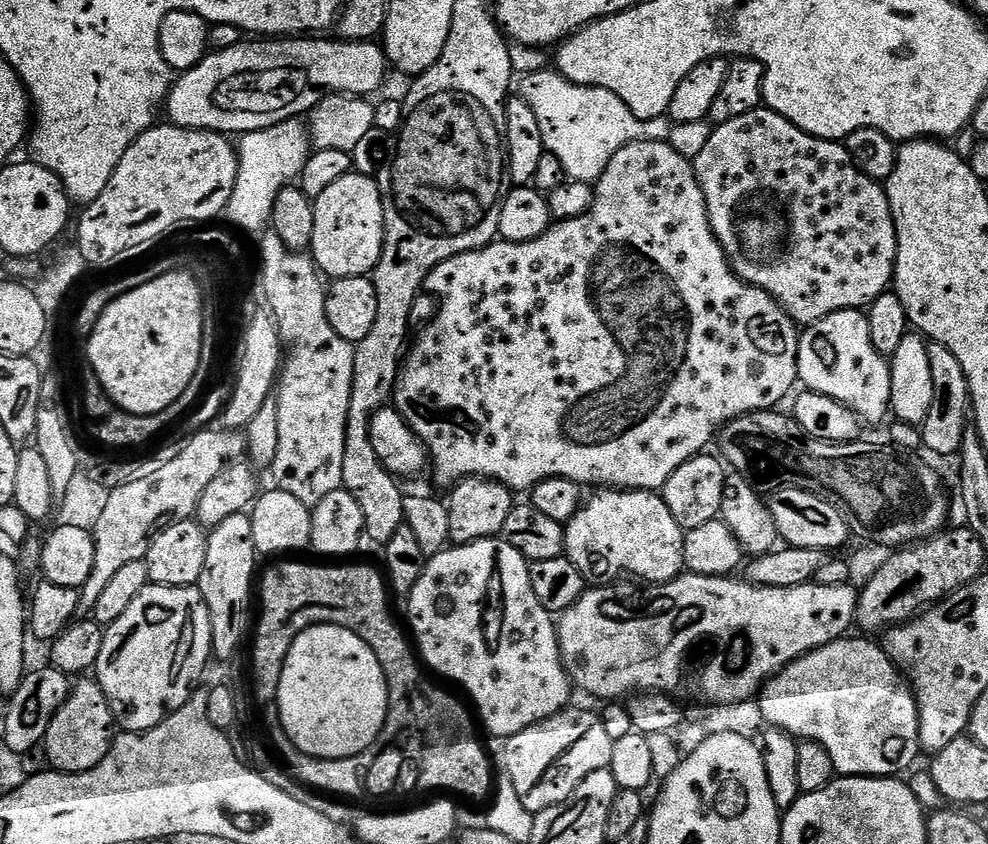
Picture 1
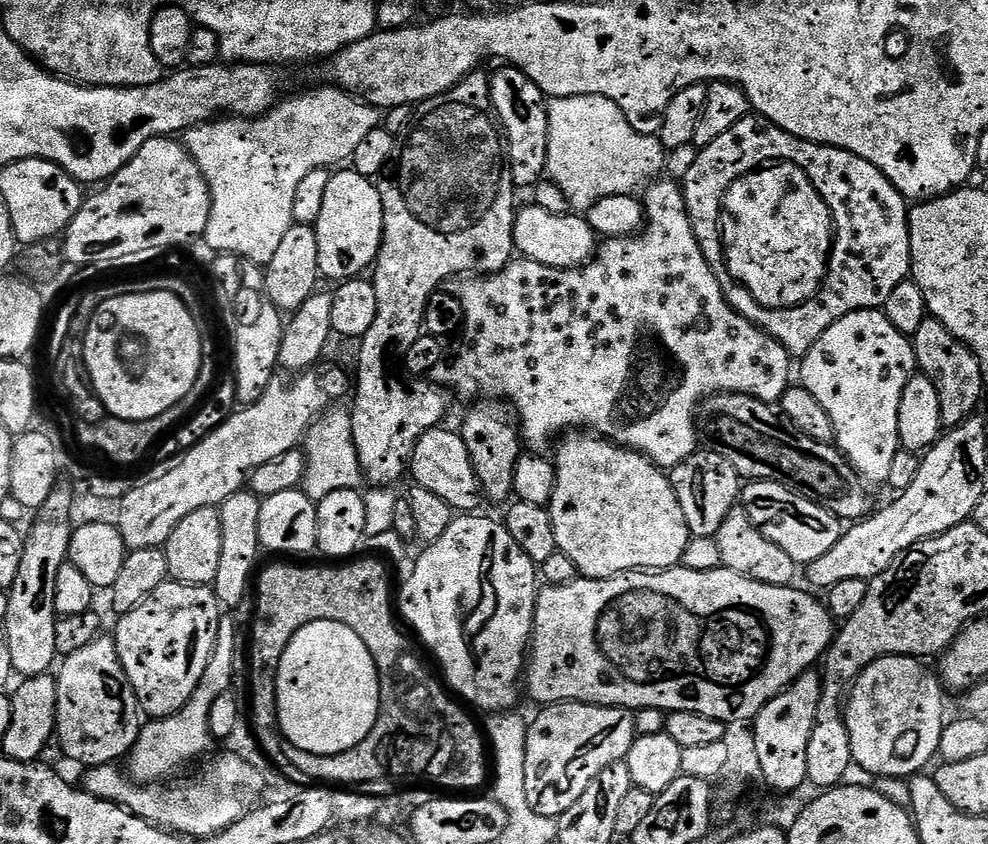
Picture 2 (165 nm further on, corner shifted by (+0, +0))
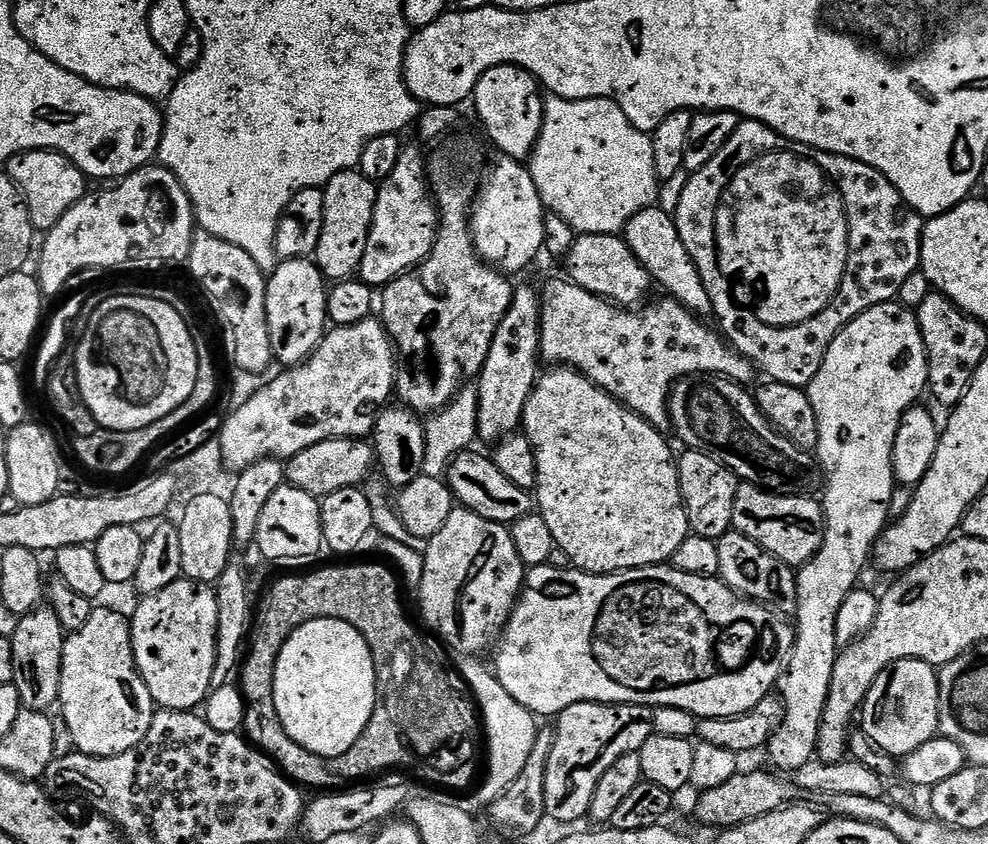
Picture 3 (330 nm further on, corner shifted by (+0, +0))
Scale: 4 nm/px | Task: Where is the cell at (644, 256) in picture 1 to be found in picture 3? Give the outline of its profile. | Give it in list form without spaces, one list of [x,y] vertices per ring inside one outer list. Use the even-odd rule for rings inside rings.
[[[567,279],[552,280],[540,292],[540,354],[545,361],[549,360],[552,366],[567,366],[574,368],[582,373],[590,382],[594,382],[602,390],[606,390],[616,400],[622,403],[630,410],[634,410],[646,422],[650,422],[654,427],[664,430],[669,427],[668,418],[668,398],[672,395],[672,385],[680,380],[683,376],[699,376],[701,374],[711,374],[713,376],[723,376],[729,380],[736,381],[741,386],[751,385],[752,372],[754,373],[754,365],[752,365],[746,357],[740,355],[735,348],[729,346],[723,335],[715,327],[707,328],[705,321],[701,317],[695,316],[690,309],[671,298],[663,298],[657,304],[652,304],[645,310],[641,316],[635,316],[635,311],[629,310],[624,306],[617,306],[609,301],[603,300],[601,296],[595,296],[594,293],[588,292],[584,288],[569,282]]]

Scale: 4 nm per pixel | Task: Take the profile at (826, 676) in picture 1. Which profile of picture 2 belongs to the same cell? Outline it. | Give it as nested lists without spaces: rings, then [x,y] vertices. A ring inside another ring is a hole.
[[[900,653],[890,656],[883,656],[876,659],[859,673],[856,678],[856,683],[851,687],[850,695],[845,707],[845,716],[847,718],[847,730],[850,731],[850,744],[853,763],[864,771],[874,774],[873,777],[902,777],[910,778],[918,773],[921,773],[923,768],[932,758],[939,753],[940,740],[942,730],[946,723],[946,715],[944,716],[944,687],[940,678],[932,671],[932,673],[923,665],[917,657],[904,656]]]

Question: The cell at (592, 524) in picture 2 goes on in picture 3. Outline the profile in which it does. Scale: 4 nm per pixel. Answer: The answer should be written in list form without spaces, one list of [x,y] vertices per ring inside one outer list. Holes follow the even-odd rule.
[[[556,366],[545,371],[537,379],[530,398],[526,402],[526,410],[522,421],[523,435],[534,446],[534,454],[538,462],[538,478],[534,489],[534,500],[538,505],[538,511],[542,518],[546,518],[546,526],[550,526],[550,534],[554,534],[554,542],[557,548],[566,552],[571,567],[578,568],[582,572],[592,572],[595,576],[606,576],[610,572],[625,572],[631,568],[654,568],[664,566],[671,561],[672,556],[682,546],[682,542],[688,535],[688,515],[684,509],[684,499],[680,493],[680,470],[677,457],[672,457],[672,448],[668,445],[665,433],[646,422],[634,410],[630,410],[621,400],[616,400],[606,390],[602,390],[594,382],[590,382],[576,371],[567,366]]]

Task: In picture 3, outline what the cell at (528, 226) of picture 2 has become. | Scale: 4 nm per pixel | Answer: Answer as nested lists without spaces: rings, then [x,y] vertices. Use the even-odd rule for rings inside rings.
[[[577,235],[571,250],[568,251],[566,263],[568,263],[566,276],[571,283],[617,306],[636,306],[632,304],[638,303],[647,294],[648,287],[653,287],[654,284],[642,262],[638,262],[628,243],[619,235]]]

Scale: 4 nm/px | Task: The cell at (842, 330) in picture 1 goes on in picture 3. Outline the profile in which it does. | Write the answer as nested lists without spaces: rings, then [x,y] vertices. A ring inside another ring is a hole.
[[[889,302],[879,304],[870,310],[866,310],[862,314],[858,314],[858,318],[854,318],[837,334],[834,342],[830,342],[830,346],[826,350],[826,358],[822,358],[822,366],[818,370],[818,374],[814,374],[814,378],[807,386],[807,394],[810,398],[810,406],[814,406],[814,410],[818,414],[818,446],[815,450],[815,457],[820,462],[820,470],[822,473],[823,488],[822,507],[824,509],[824,544],[816,551],[814,558],[809,560],[796,572],[796,610],[794,613],[794,627],[796,630],[796,641],[792,647],[792,652],[788,656],[786,671],[778,681],[778,695],[784,701],[784,717],[778,726],[776,733],[768,739],[766,745],[767,759],[774,762],[777,760],[784,768],[795,770],[806,766],[806,762],[810,762],[816,755],[816,743],[818,742],[818,730],[822,722],[822,714],[826,710],[826,698],[830,694],[830,678],[834,674],[834,662],[838,655],[836,646],[836,635],[834,634],[834,625],[838,622],[838,610],[842,606],[842,602],[846,602],[846,594],[850,594],[850,590],[857,587],[860,575],[864,572],[864,567],[870,564],[870,553],[876,547],[876,540],[880,533],[884,531],[889,523],[888,503],[892,497],[894,487],[894,477],[892,474],[892,451],[894,450],[894,438],[898,434],[898,422],[902,422],[902,414],[906,414],[908,408],[913,407],[917,403],[916,400],[920,395],[925,395],[928,386],[928,355],[926,354],[926,346],[924,339],[920,333],[920,327],[916,321],[916,314],[913,309],[905,308],[899,302]]]

